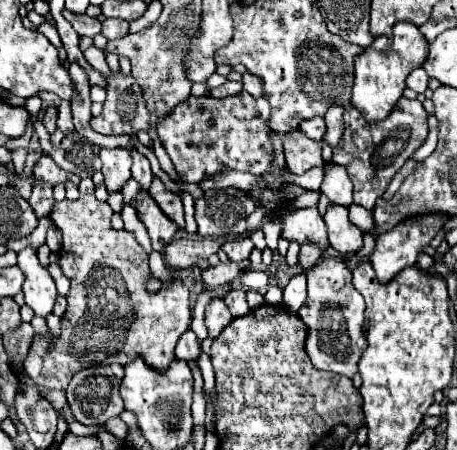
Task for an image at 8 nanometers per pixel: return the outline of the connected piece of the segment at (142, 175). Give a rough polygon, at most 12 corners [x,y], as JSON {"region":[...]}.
{"region":[[135,150],[133,156],[133,178],[143,190],[149,190],[153,180],[151,164],[147,156]]}

